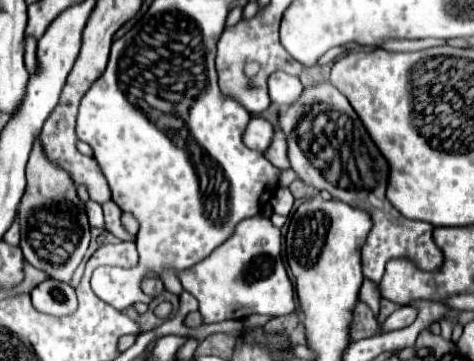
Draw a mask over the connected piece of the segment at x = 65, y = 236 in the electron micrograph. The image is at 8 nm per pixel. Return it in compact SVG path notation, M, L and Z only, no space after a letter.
M40 137L34 139L34 147L30 151L26 179L28 187L18 209L22 233L20 249L24 253L24 259L36 269L46 271L50 277L58 277L60 281L68 283L90 243L90 223L86 215L86 205L78 199L74 179L62 167L48 159Z

